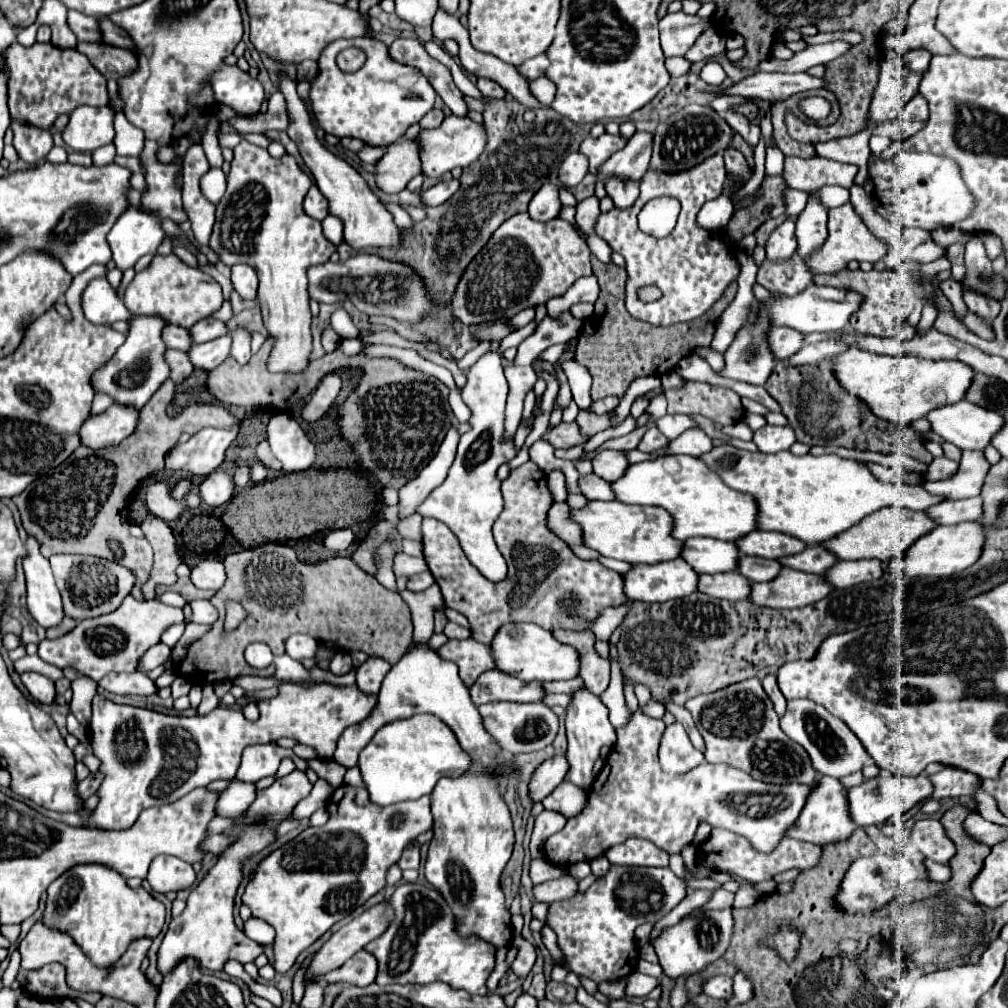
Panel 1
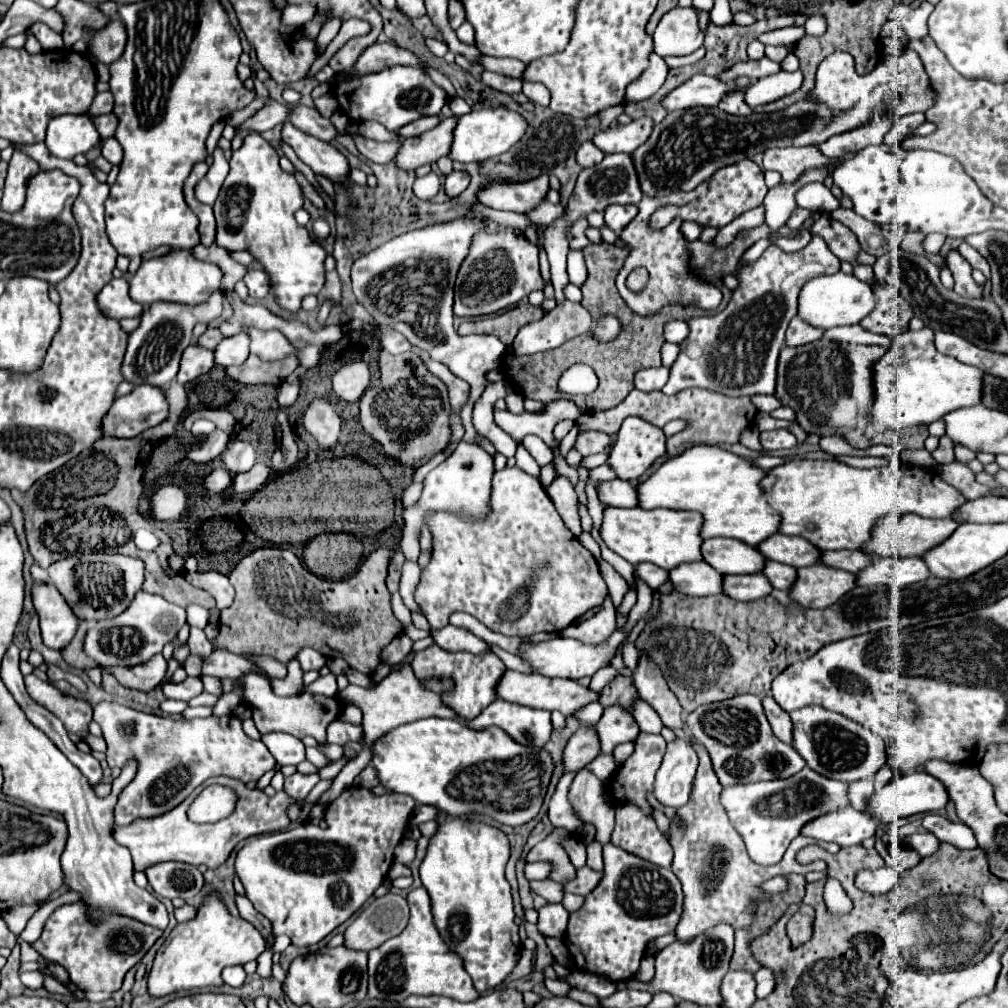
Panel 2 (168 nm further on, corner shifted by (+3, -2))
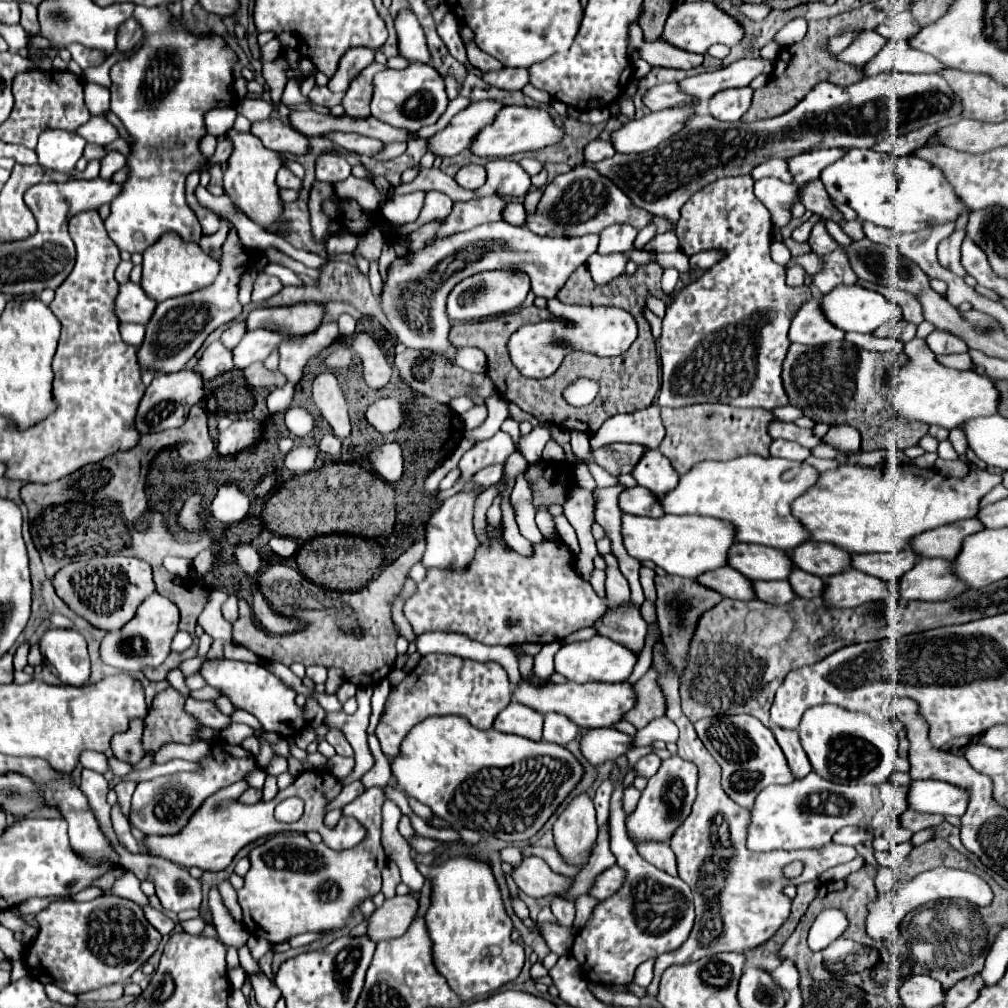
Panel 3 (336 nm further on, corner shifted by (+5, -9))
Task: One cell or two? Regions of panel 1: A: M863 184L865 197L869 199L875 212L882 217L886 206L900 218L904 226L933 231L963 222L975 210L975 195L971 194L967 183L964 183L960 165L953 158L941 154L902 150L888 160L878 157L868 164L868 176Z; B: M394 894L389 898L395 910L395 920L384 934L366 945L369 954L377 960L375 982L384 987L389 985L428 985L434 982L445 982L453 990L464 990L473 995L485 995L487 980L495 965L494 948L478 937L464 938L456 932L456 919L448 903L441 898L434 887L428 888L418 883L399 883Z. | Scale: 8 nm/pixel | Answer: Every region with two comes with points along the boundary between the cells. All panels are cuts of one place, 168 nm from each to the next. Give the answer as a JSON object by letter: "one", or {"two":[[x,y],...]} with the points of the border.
{"A":"one","B":"one"}

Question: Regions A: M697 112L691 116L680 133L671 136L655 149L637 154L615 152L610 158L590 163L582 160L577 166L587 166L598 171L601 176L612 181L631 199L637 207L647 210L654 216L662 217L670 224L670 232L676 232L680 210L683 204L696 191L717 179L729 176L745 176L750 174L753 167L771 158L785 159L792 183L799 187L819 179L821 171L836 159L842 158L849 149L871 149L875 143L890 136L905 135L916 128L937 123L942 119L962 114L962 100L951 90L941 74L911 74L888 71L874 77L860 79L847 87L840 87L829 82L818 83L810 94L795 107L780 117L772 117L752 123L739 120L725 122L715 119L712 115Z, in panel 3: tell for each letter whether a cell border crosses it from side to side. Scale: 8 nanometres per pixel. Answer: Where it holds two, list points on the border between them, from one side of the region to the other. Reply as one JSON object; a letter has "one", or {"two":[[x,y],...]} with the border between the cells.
{"A":{"two":[[845,150],[836,147],[813,149],[794,154],[786,160]]}}

